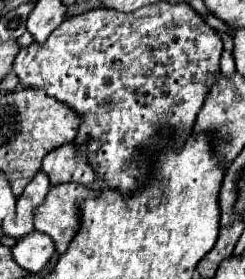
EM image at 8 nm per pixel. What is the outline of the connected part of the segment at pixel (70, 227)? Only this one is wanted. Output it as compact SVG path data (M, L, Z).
M78 184L50 186L44 202L34 208L34 228L48 234L54 242L56 252L64 254L70 240L80 228L78 204L92 198L94 190Z

